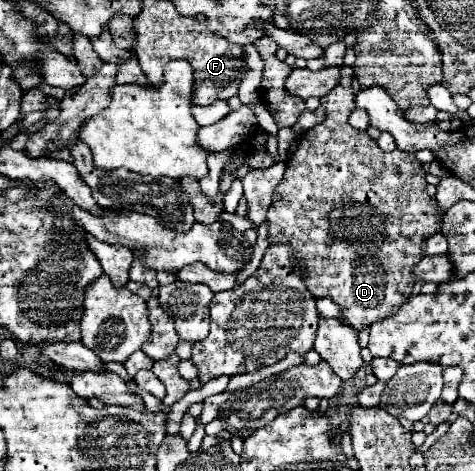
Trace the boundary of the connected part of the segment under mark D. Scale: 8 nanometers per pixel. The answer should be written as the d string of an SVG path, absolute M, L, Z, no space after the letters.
M343 66L343 82L339 82L331 94L321 98L327 118L319 126L301 134L297 150L287 160L285 174L273 192L267 224L269 244L289 244L293 252L299 254L295 268L303 276L303 282L313 297L329 296L343 308L343 322L359 330L379 318L397 314L399 306L411 296L415 284L411 278L411 266L423 256L423 240L439 232L441 212L435 198L425 190L425 172L415 154L401 150L385 154L365 130L355 130L347 122L355 108L351 82L353 70Z

